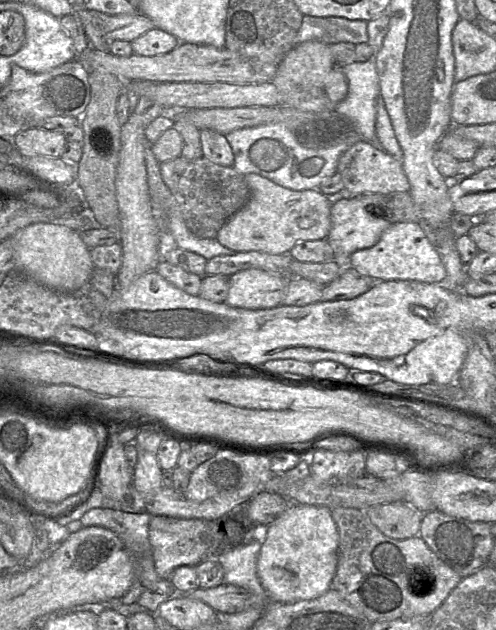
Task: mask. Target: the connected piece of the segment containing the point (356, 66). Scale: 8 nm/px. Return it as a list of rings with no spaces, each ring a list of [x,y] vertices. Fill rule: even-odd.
[[[377,51],[367,61],[342,66],[348,81],[348,93],[335,111],[345,116],[358,135],[377,148],[383,149],[376,136],[376,114],[380,98],[377,72]]]

